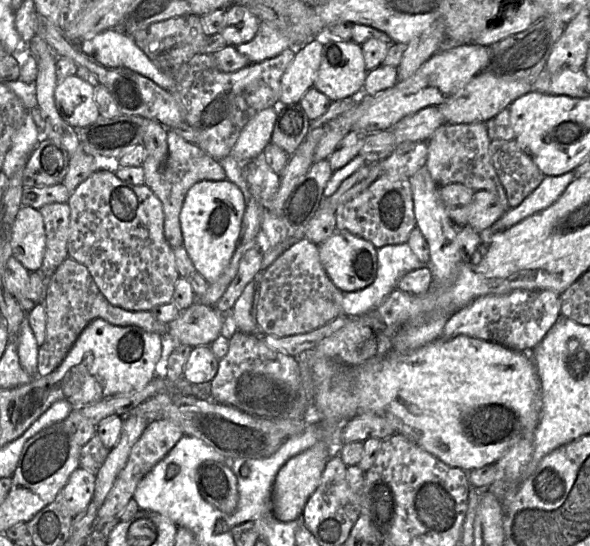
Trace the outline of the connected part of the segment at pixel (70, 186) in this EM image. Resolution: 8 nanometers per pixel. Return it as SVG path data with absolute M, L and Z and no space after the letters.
M81 146L69 157L68 170L62 184L72 193L78 185L98 170L109 169L115 173L118 166L117 160L107 163L104 157L88 154Z

